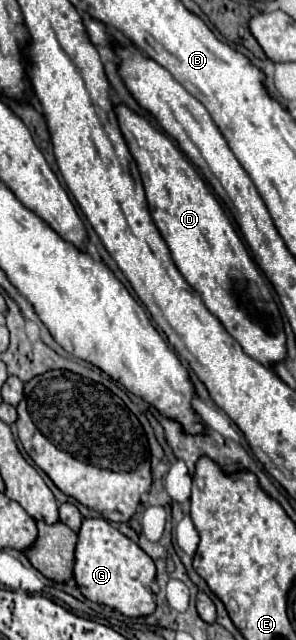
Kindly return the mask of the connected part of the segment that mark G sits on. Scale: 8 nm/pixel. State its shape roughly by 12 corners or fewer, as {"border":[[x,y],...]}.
{"border":[[108,520],[82,522],[74,580],[124,616],[154,612],[154,562]]}

